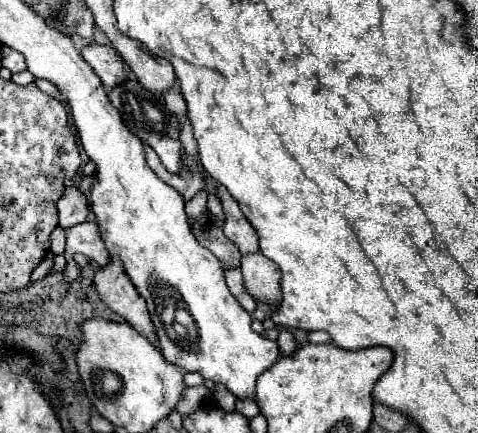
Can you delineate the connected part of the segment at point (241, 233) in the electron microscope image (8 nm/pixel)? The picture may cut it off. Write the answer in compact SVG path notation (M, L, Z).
M218 185L216 195L220 197L222 209L224 209L224 215L226 215L224 235L238 245L242 255L258 251L258 235L256 235L254 227L248 223L248 219L242 215L242 211L240 211L238 203L234 201L234 197L222 185Z

